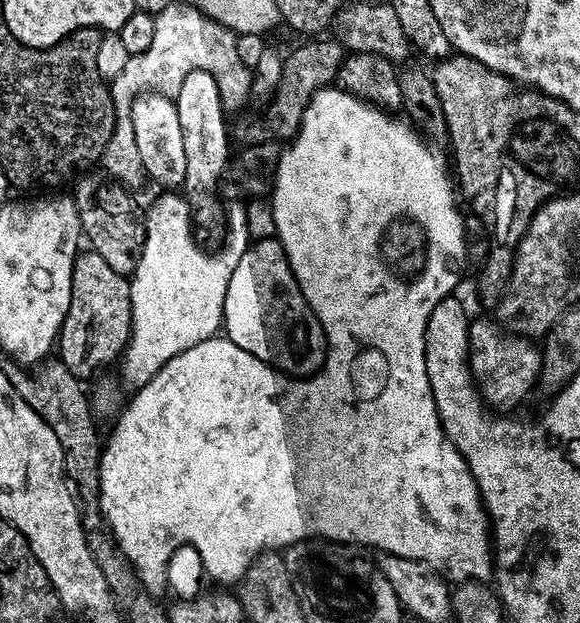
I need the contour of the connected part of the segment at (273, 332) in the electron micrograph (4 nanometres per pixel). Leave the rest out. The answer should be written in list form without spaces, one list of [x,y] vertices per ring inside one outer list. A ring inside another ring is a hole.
[[[275,236],[253,240],[239,260],[226,288],[222,329],[227,340],[242,347],[242,351],[250,351],[258,361],[265,361],[285,375],[317,372],[328,352],[322,323],[310,303],[306,303]]]

